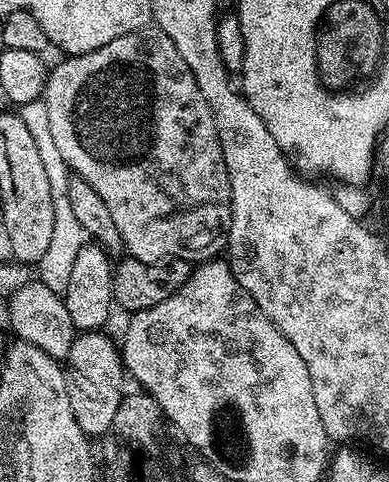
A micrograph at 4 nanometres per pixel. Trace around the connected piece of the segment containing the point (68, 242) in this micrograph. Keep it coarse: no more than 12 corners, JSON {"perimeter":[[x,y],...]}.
{"perimeter":[[44,98],[20,106],[50,184],[54,230],[37,277],[64,294],[88,242]]}

